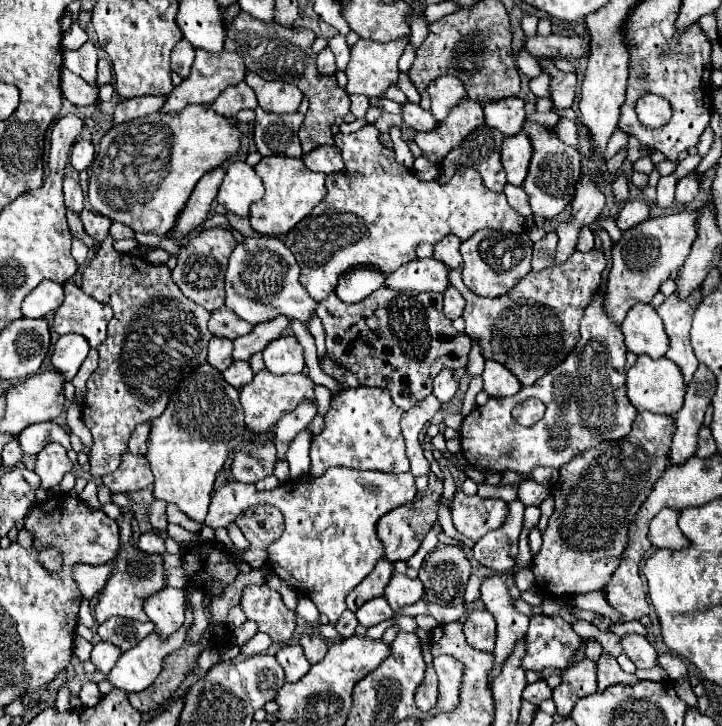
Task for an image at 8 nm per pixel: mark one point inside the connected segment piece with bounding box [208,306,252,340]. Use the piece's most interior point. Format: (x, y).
(223, 322)

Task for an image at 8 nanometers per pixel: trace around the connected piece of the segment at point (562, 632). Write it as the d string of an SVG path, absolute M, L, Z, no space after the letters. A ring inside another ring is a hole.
M534 614L526 634L526 654L522 658L524 670L542 672L546 668L566 668L570 658L582 644L572 624L562 618L548 618Z

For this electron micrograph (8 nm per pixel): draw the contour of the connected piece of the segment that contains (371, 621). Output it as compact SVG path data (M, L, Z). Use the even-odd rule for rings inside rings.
M384 596L368 600L368 602L356 612L358 622L360 622L362 626L366 626L366 628L376 626L376 624L380 624L380 622L384 622L384 620L390 620L392 616L394 616L394 612L392 612L392 608L390 608L390 604L388 604L388 600L386 600Z

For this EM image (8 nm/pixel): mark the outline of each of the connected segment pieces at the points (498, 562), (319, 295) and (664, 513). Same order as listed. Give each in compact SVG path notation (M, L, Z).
M512 501L508 503L508 516L502 528L492 534L486 534L478 544L474 544L474 558L488 568L508 570L514 566L518 556L518 536L522 532L525 506Z
M368 124L356 132L334 136L334 146L344 158L344 172L326 176L326 198L286 238L286 246L300 264L300 284L314 300L324 300L334 292L338 278L348 268L374 266L382 274L390 274L400 264L412 262L416 246L422 242L434 246L450 234L468 240L482 228L524 232L524 216L508 206L502 192L490 192L472 168L458 170L448 184L422 182L396 162L394 150L382 146L378 134Z
M664 508L660 510L654 520L650 522L650 542L656 548L668 548L668 550L680 550L688 546L688 538L678 528L678 510Z

